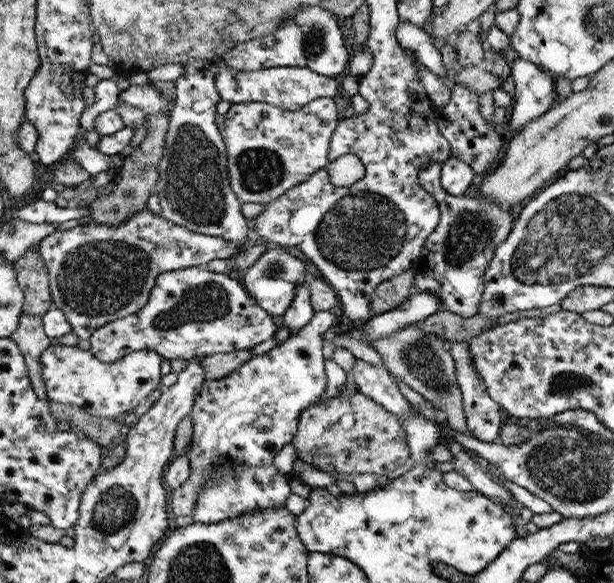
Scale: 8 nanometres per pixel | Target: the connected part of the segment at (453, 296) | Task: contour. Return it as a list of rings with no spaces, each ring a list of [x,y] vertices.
[[[425,162],[425,166],[421,166],[420,175],[418,175],[418,183],[423,190],[426,190],[433,198],[434,201],[437,203],[438,210],[439,210],[439,222],[434,229],[434,232],[428,236],[428,238],[424,241],[422,245],[422,250],[420,256],[414,261],[414,268],[417,270],[415,272],[415,282],[412,286],[412,292],[420,293],[420,291],[424,291],[424,293],[434,293],[438,300],[442,301],[443,310],[452,311],[454,314],[458,316],[462,316],[462,318],[470,318],[473,317],[478,313],[478,306],[482,303],[482,294],[484,283],[483,277],[486,271],[486,268],[489,267],[490,260],[494,257],[494,249],[500,245],[500,243],[506,240],[506,237],[510,235],[510,229],[512,229],[512,225],[514,225],[514,217],[512,216],[511,212],[508,210],[502,210],[501,207],[496,207],[495,205],[490,205],[487,201],[476,199],[476,198],[466,198],[462,195],[450,195],[447,194],[441,186],[441,164],[438,162]]]

